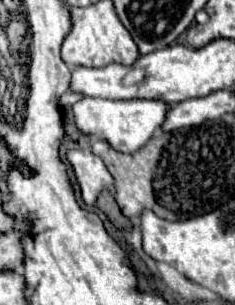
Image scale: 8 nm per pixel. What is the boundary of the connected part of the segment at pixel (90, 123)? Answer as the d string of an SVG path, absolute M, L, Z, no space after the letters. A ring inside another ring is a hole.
M83 97L75 103L75 127L81 135L95 135L107 141L119 153L133 153L141 149L161 127L167 115L167 103L163 101L147 101L147 99L131 99L131 101L111 101L101 97Z

